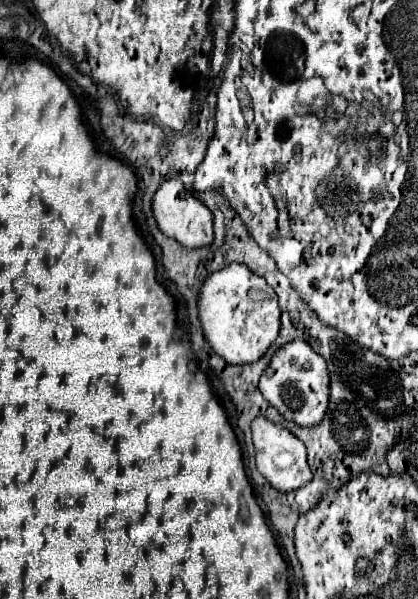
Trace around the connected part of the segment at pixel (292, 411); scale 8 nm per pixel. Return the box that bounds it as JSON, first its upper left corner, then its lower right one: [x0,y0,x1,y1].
[260,337,330,425]

